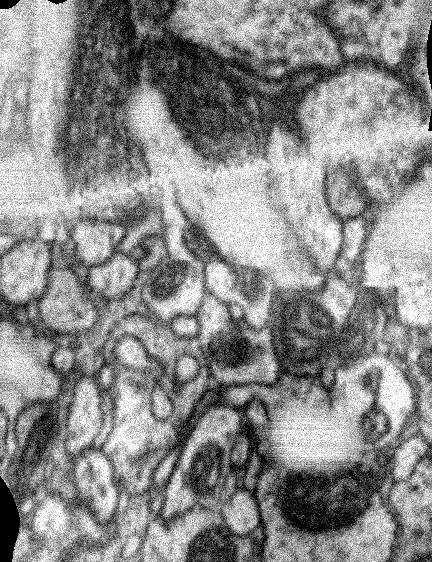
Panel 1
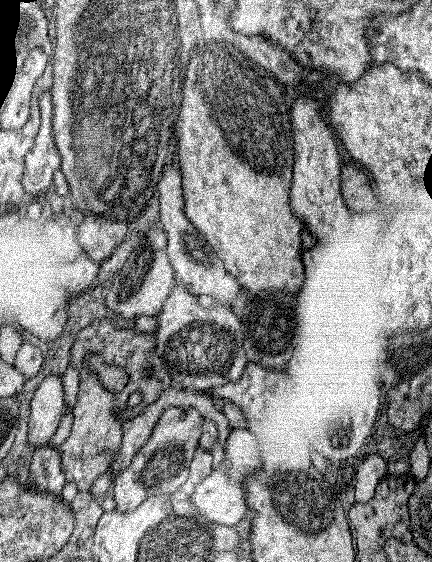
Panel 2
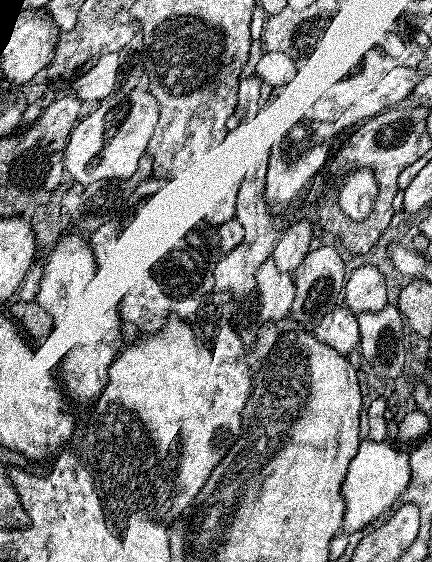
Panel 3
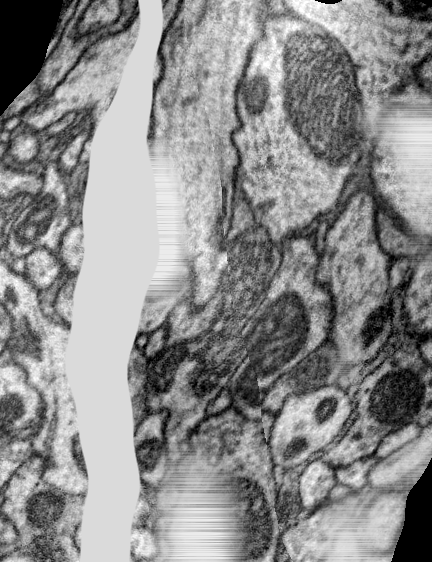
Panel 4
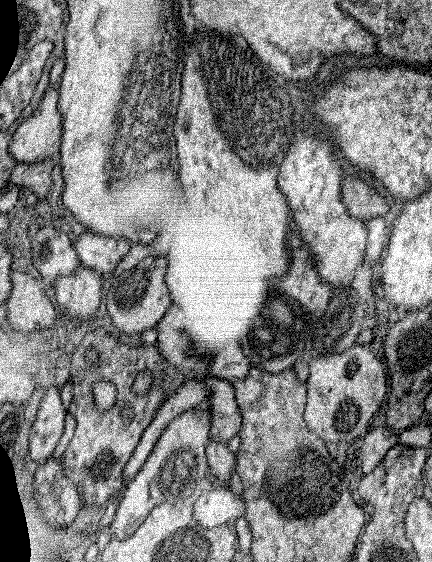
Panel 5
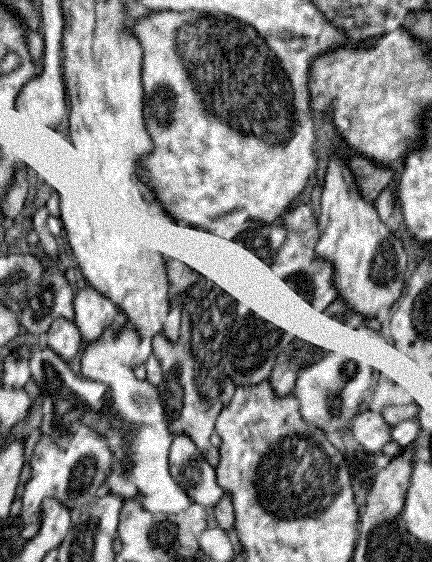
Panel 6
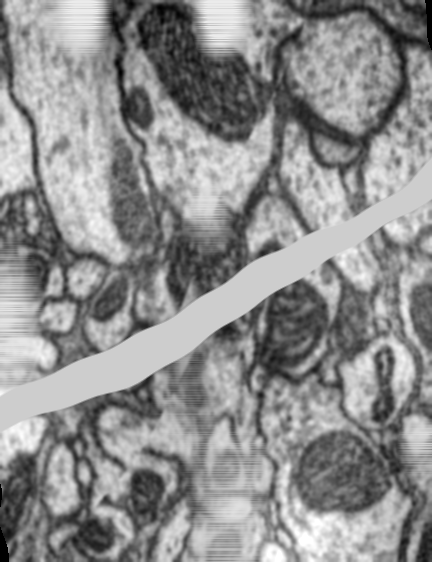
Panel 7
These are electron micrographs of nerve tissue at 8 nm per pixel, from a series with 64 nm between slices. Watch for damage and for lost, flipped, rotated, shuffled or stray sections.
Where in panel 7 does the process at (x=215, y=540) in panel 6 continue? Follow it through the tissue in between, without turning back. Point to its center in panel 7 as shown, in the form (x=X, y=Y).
(x=275, y=557)

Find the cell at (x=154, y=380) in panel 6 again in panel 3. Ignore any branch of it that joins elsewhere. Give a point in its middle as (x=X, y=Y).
(x=290, y=249)

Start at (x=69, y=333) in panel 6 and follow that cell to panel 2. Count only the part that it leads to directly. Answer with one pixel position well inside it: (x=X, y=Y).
(x=78, y=278)

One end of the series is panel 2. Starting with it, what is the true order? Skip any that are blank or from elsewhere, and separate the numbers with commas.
2, 1, 5, 3, 7, 4, 6

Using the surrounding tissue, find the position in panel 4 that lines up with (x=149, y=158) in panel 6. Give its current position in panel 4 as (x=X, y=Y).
(x=231, y=127)

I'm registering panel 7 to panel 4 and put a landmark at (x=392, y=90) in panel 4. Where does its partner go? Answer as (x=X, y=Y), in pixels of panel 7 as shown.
(x=264, y=30)

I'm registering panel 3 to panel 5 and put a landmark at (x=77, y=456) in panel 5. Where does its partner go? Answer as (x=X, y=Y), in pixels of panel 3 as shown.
(x=408, y=152)

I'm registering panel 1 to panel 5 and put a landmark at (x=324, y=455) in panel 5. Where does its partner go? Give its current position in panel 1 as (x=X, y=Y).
(x=350, y=463)

